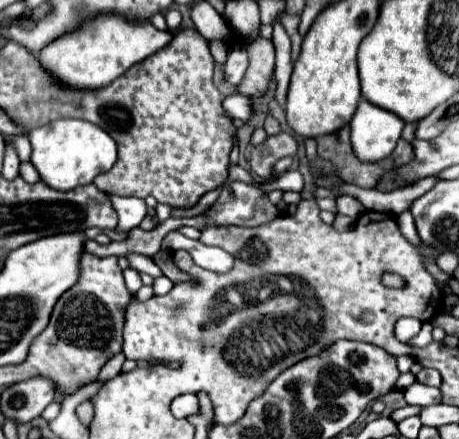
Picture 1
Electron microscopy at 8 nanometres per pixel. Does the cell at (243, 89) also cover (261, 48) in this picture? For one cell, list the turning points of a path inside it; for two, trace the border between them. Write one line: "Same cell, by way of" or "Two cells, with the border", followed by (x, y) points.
Same cell, by way of (252, 70)

